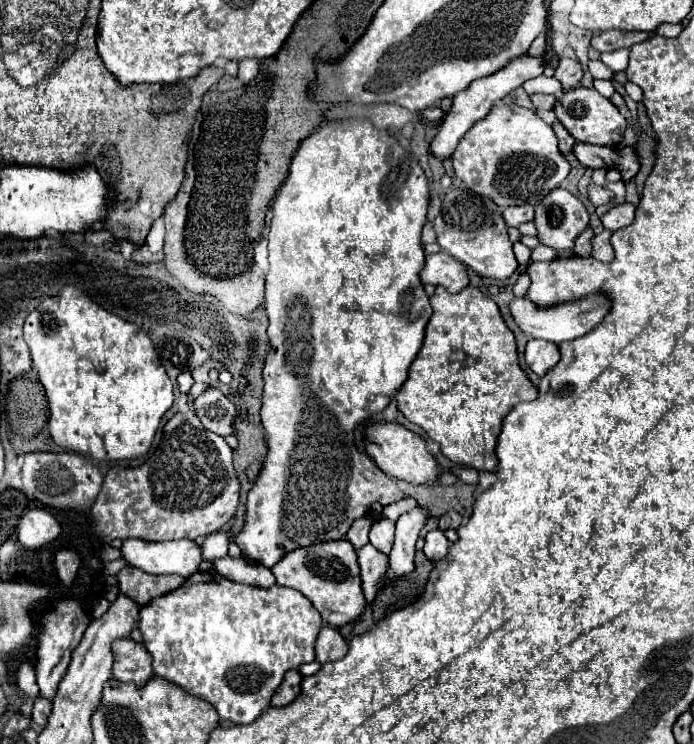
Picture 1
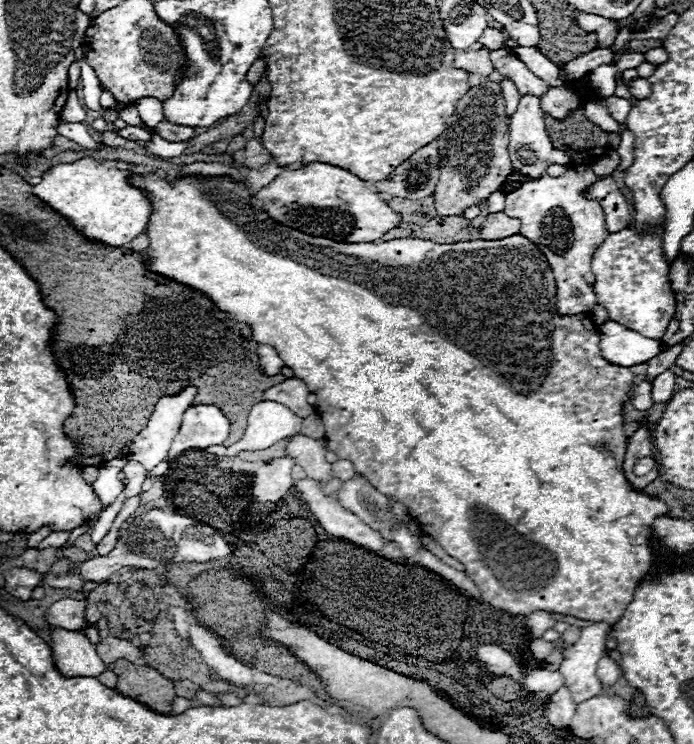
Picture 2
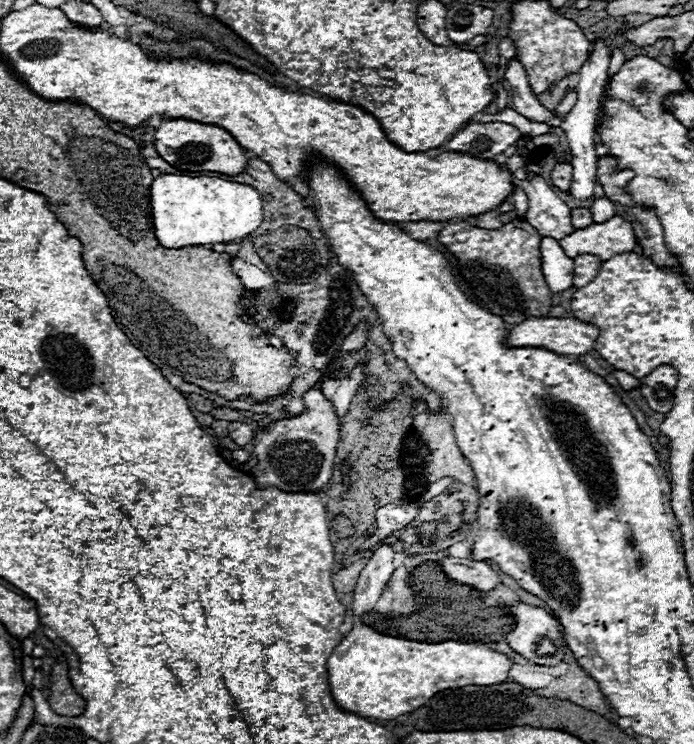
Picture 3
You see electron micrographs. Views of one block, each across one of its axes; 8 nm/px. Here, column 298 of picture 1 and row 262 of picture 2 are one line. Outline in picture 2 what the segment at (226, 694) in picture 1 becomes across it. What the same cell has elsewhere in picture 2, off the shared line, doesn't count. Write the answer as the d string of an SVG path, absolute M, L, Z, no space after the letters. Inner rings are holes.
M632 228L614 232L604 240L592 260L598 304L608 310L612 320L628 326L628 330L636 330L646 338L662 338L672 314L676 314L676 300L670 288L668 270L670 266L662 254L662 230L648 236L638 236Z

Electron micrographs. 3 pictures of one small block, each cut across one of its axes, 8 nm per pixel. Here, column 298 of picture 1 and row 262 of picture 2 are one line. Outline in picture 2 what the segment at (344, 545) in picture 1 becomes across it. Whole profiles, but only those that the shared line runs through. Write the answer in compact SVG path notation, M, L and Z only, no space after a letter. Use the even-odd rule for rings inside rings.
M578 166L560 178L542 176L538 180L524 182L518 190L506 194L504 212L512 218L520 218L520 234L530 238L542 250L554 272L560 316L590 312L596 306L596 278L590 264L594 252L606 240L608 230L600 204L584 198L584 188L588 182L596 182L596 174L590 170L590 166Z

